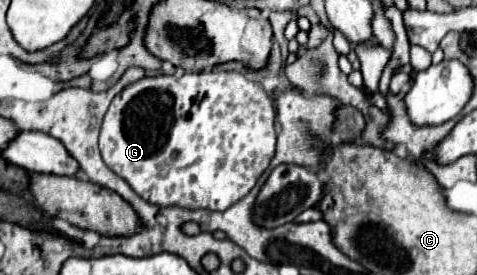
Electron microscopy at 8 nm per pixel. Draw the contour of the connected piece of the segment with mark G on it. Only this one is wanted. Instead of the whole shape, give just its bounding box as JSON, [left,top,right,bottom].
[99,72,275,210]

